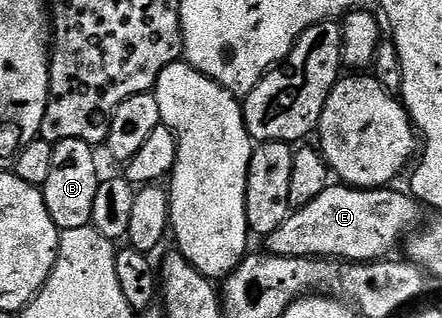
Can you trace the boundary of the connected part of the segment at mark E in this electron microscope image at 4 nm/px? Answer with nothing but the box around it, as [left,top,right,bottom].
[265,185,420,263]

